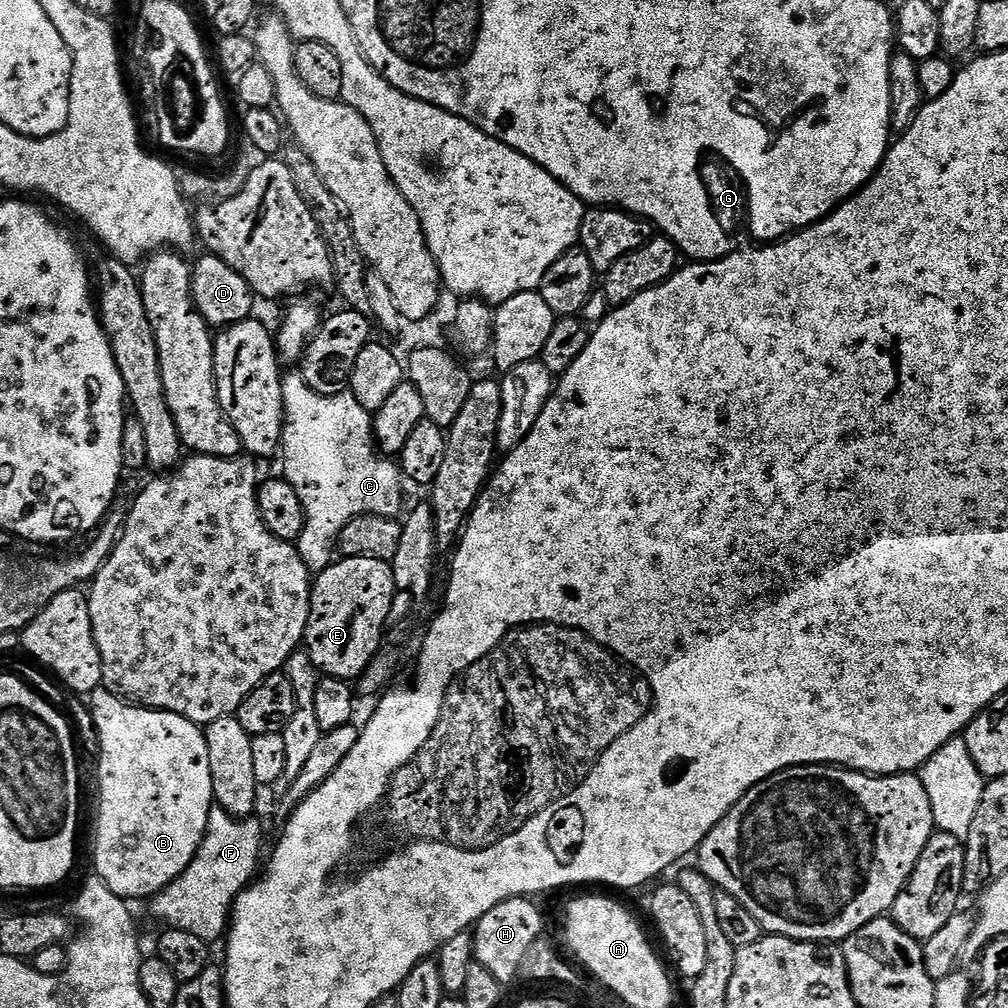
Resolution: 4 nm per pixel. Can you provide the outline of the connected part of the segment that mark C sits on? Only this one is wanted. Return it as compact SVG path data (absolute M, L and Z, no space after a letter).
M296 370L287 373L283 381L282 476L294 486L302 498L302 510L306 510L306 526L295 546L309 573L319 574L333 563L342 530L354 518L401 515L406 484L399 463L381 454L374 443L373 413L367 412L351 391L323 396L310 390Z

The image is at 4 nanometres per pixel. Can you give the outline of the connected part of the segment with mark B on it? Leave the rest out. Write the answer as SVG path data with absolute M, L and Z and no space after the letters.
M103 686L90 693L90 700L92 724L100 731L100 809L96 812L94 872L123 900L147 901L190 866L206 834L214 801L204 728L173 712L137 706Z

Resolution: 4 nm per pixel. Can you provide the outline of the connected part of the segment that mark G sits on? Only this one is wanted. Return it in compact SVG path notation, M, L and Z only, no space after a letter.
M700 148L696 152L696 180L700 180L700 188L704 188L704 200L708 200L708 212L712 212L712 220L716 220L716 228L720 228L720 236L724 236L724 256L740 256L745 250L766 250L777 248L794 234L812 232L812 228L820 228L828 216L816 216L816 220L808 220L808 224L800 224L796 228L788 228L788 232L780 232L780 236L760 236L756 232L756 212L752 212L752 184L748 184L748 176L720 152L720 148Z

